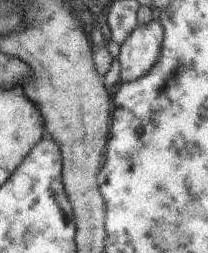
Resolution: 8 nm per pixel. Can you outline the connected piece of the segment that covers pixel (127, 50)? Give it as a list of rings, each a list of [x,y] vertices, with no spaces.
[[[157,18],[139,24],[120,45],[120,79],[130,82],[142,77],[159,59],[164,29]]]

